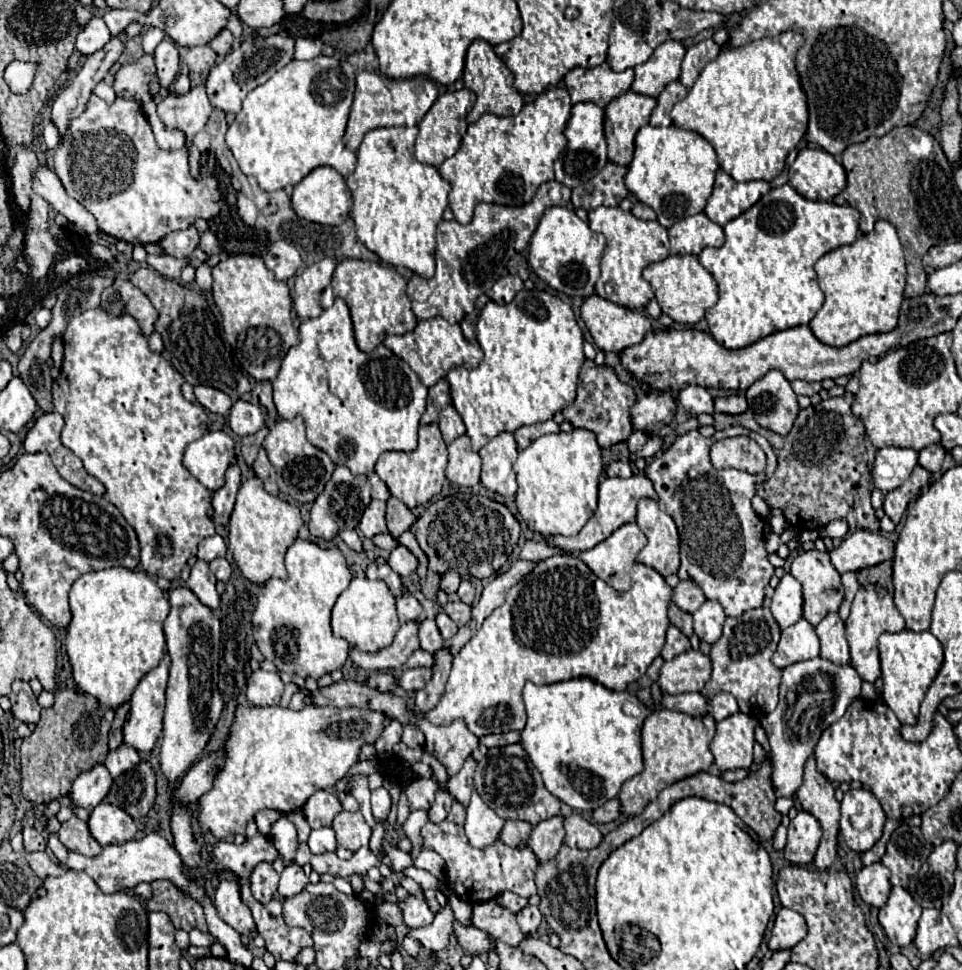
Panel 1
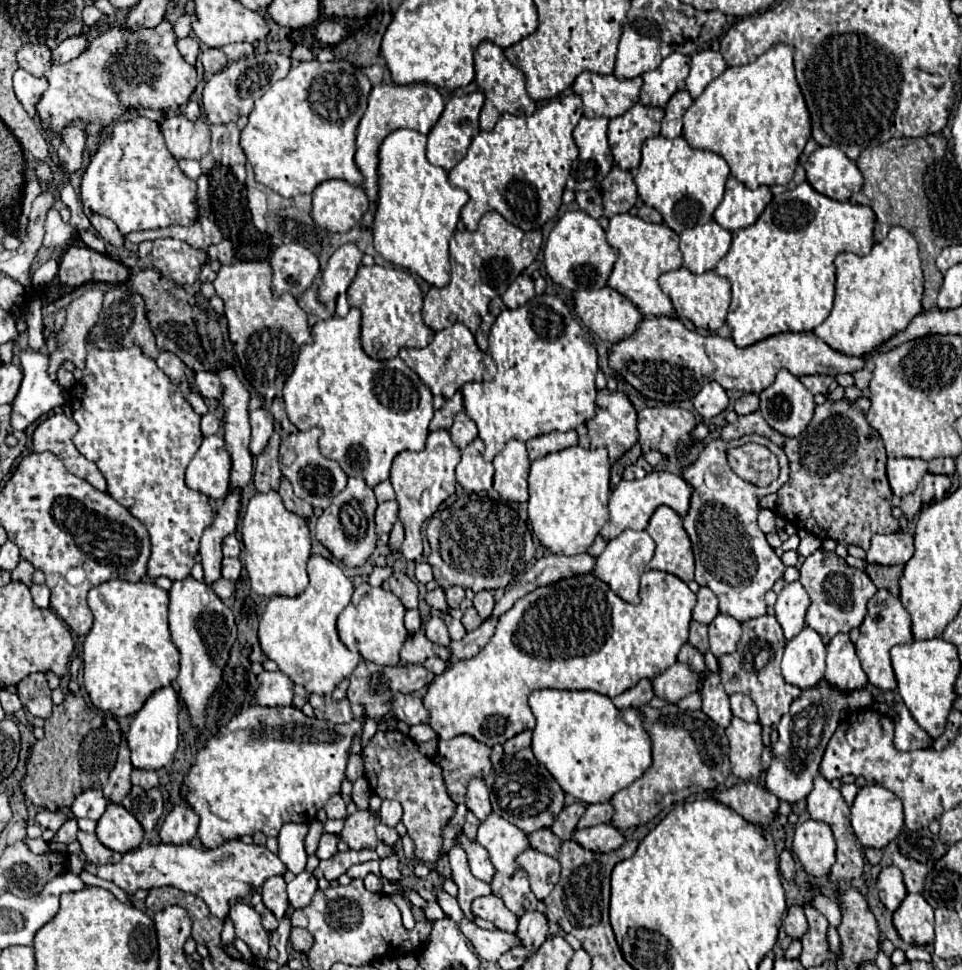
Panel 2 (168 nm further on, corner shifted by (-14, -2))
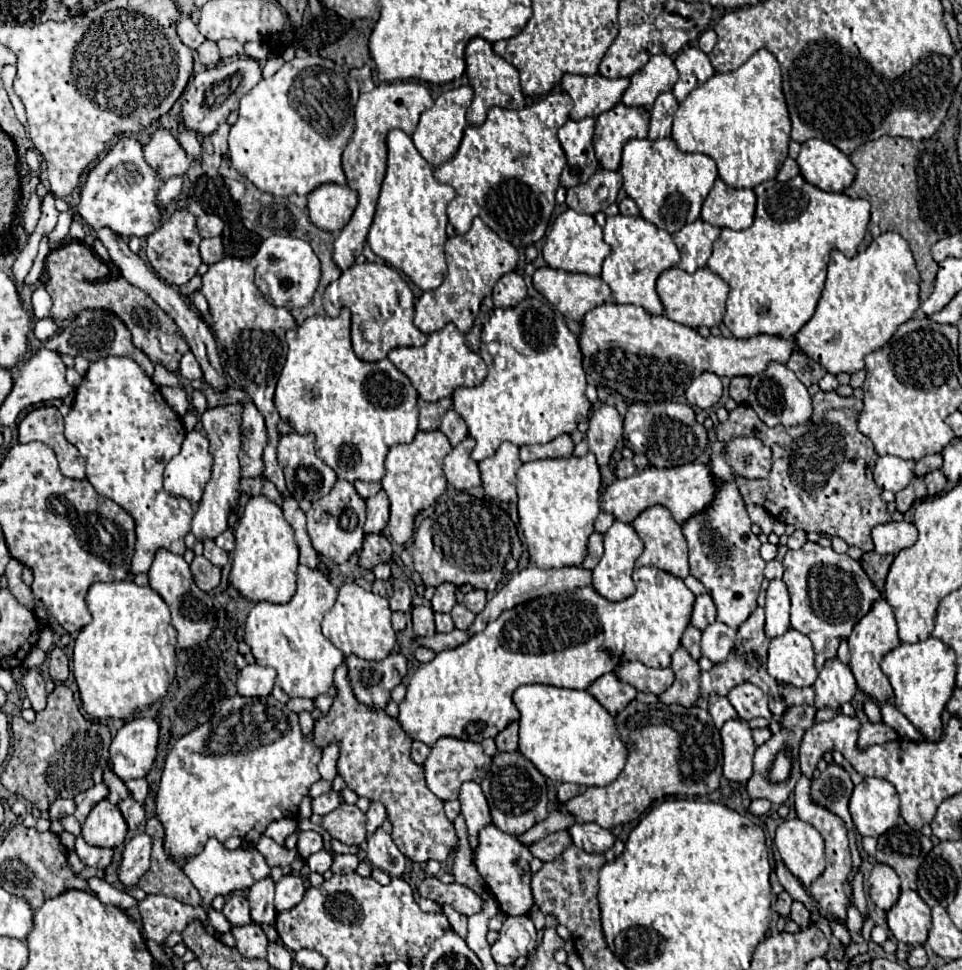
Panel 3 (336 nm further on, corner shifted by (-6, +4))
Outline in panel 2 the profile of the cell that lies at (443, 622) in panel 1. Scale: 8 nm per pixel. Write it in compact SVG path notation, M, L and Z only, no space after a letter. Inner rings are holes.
M445 615L445 625L447 625L449 637L451 637L453 641L459 641L459 639L463 639L463 635L467 633L467 631L465 631L465 627L463 627L463 623L461 623L459 619L451 617L451 615Z

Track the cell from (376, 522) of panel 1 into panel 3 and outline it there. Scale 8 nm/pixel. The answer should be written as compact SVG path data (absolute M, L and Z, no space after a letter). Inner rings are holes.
M385 491L367 499L367 523L365 533L381 533L389 521L389 499Z

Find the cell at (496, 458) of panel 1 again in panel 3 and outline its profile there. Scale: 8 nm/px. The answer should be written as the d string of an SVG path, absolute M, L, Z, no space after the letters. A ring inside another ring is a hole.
M503 441L495 455L479 463L485 493L499 501L517 501L515 473L519 467L521 467L519 447L509 441Z

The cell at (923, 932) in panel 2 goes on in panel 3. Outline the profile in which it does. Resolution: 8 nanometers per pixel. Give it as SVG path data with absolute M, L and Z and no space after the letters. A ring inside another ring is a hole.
M901 891L901 897L887 913L889 929L905 945L923 945L931 927L931 909L915 891Z

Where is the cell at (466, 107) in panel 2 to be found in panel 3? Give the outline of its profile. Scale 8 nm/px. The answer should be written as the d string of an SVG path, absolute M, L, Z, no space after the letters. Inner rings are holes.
M457 87L453 91L447 91L447 93L441 93L433 107L427 109L421 119L419 119L419 125L417 125L417 131L413 133L413 143L417 147L417 151L421 153L421 157L431 163L433 167L439 167L443 163L447 163L459 149L459 143L461 143L461 137L463 137L463 129L467 125L467 109L471 105L471 99L473 99L473 89L471 87Z

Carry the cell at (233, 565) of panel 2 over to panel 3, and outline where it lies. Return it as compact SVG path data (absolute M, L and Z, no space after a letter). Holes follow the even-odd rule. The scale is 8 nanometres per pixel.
M205 541L205 551L203 551L203 555L205 555L215 567L225 567L225 565L229 563L227 551L219 549L219 547L215 545L215 541Z

